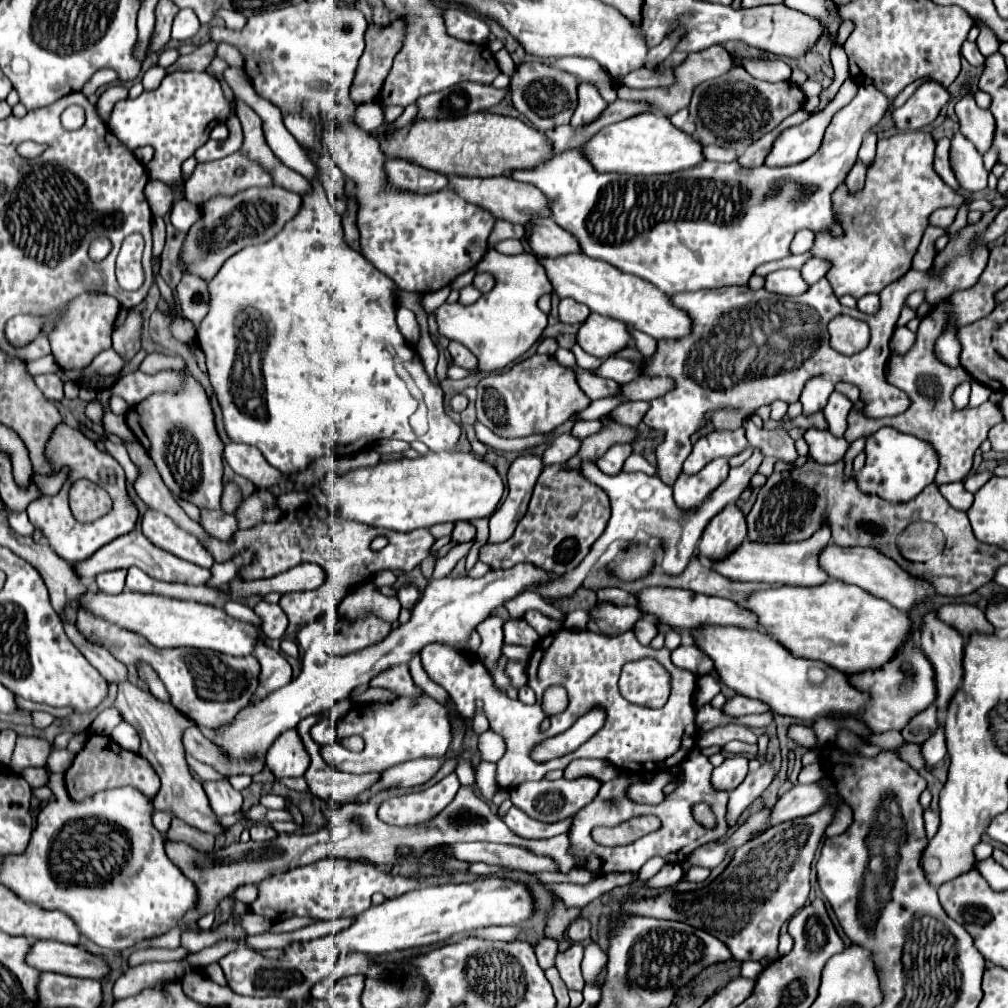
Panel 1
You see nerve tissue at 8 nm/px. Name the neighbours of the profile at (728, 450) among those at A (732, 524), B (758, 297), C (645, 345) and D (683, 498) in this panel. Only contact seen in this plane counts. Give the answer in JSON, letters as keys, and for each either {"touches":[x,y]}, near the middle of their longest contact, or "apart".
{"A":"apart","B":{"touches":[686,457]},"C":"apart","D":{"touches":[704,466]}}

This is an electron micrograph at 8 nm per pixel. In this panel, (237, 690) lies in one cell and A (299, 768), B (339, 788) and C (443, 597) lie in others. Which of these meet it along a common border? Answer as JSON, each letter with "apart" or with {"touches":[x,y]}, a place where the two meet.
{"A":"apart","B":"apart","C":{"touches":[242,709]}}

